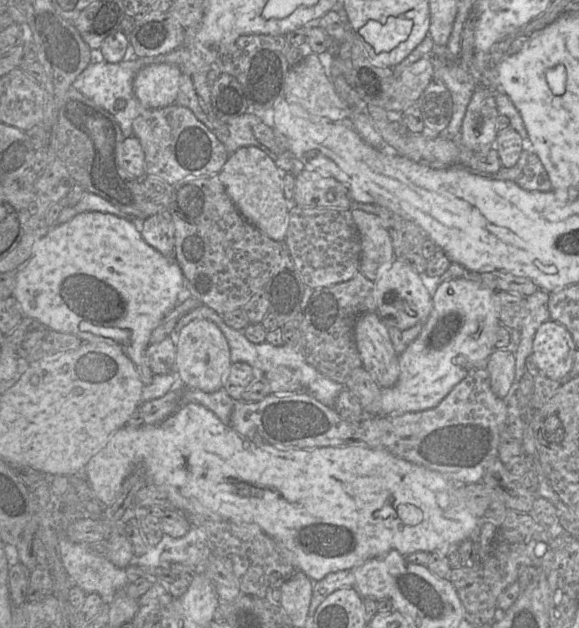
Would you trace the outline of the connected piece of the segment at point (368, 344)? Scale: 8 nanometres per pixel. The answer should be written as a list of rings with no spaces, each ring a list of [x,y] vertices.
[[[365,312],[357,316],[353,333],[363,367],[381,388],[395,385],[400,374],[399,355],[378,313]]]

